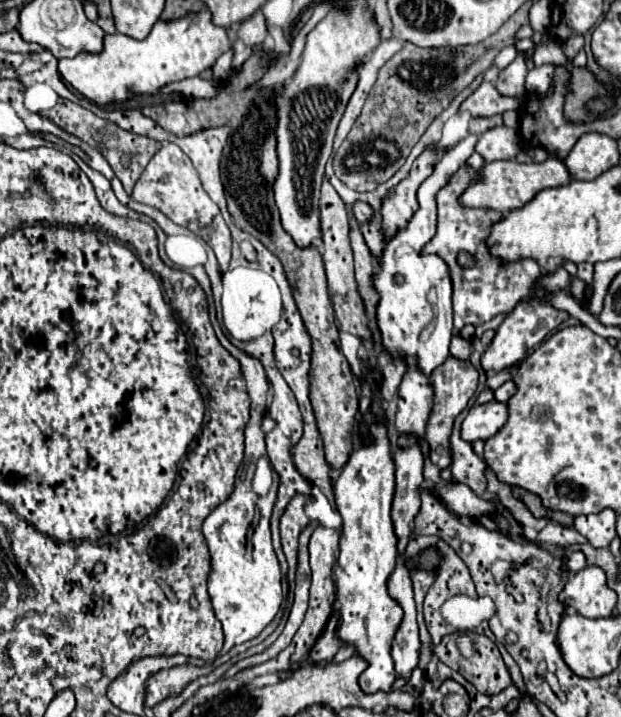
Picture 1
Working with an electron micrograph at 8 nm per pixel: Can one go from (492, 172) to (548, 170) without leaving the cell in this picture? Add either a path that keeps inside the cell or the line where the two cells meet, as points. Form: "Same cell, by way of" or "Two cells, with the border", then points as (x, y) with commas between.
Same cell, by way of (499, 165)

